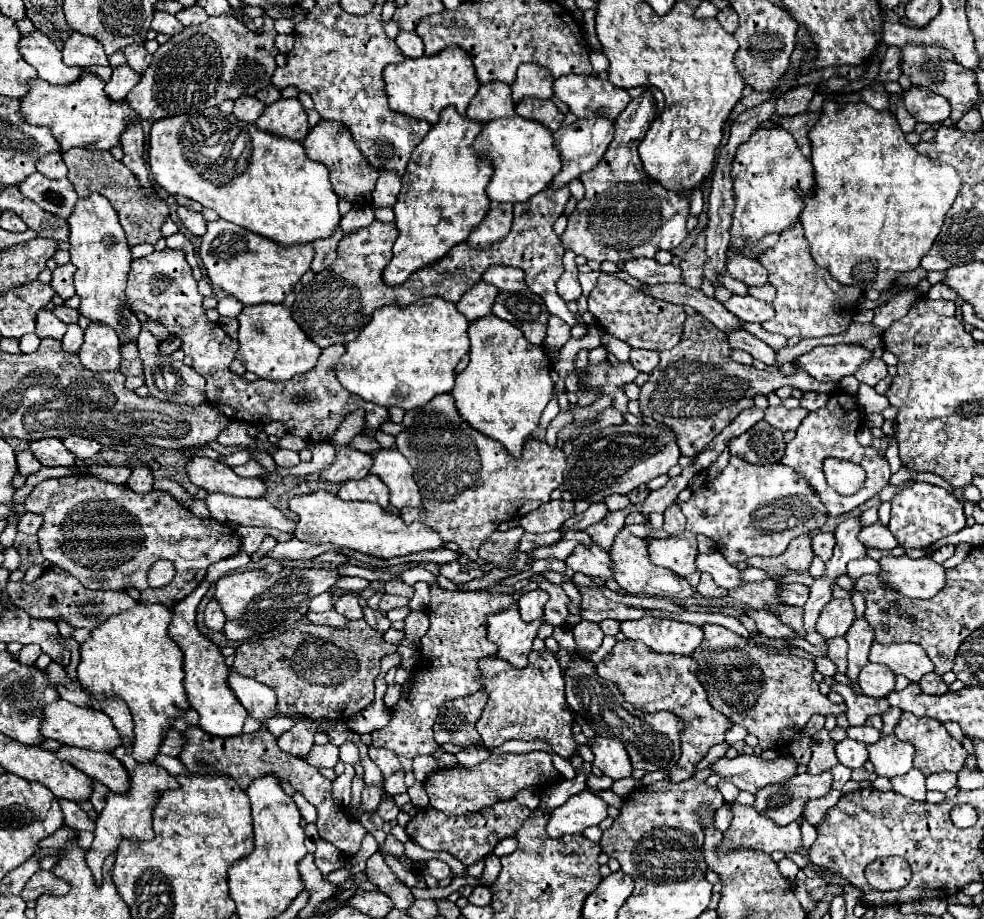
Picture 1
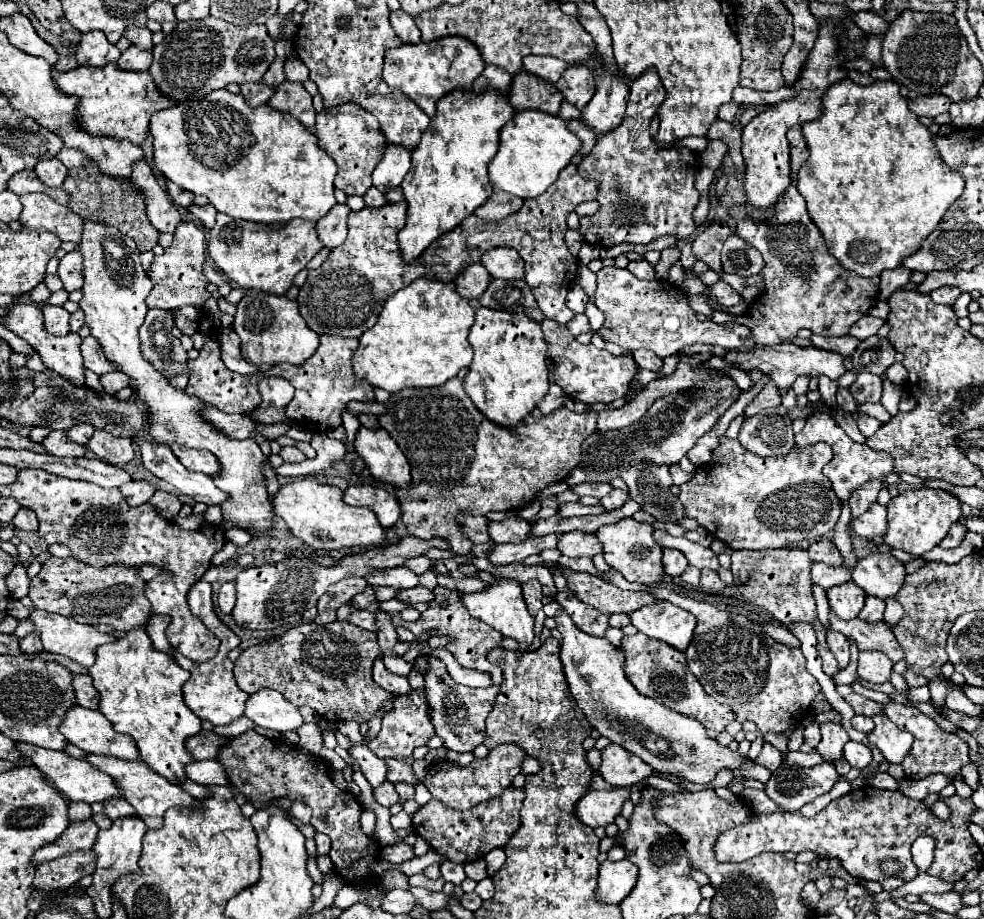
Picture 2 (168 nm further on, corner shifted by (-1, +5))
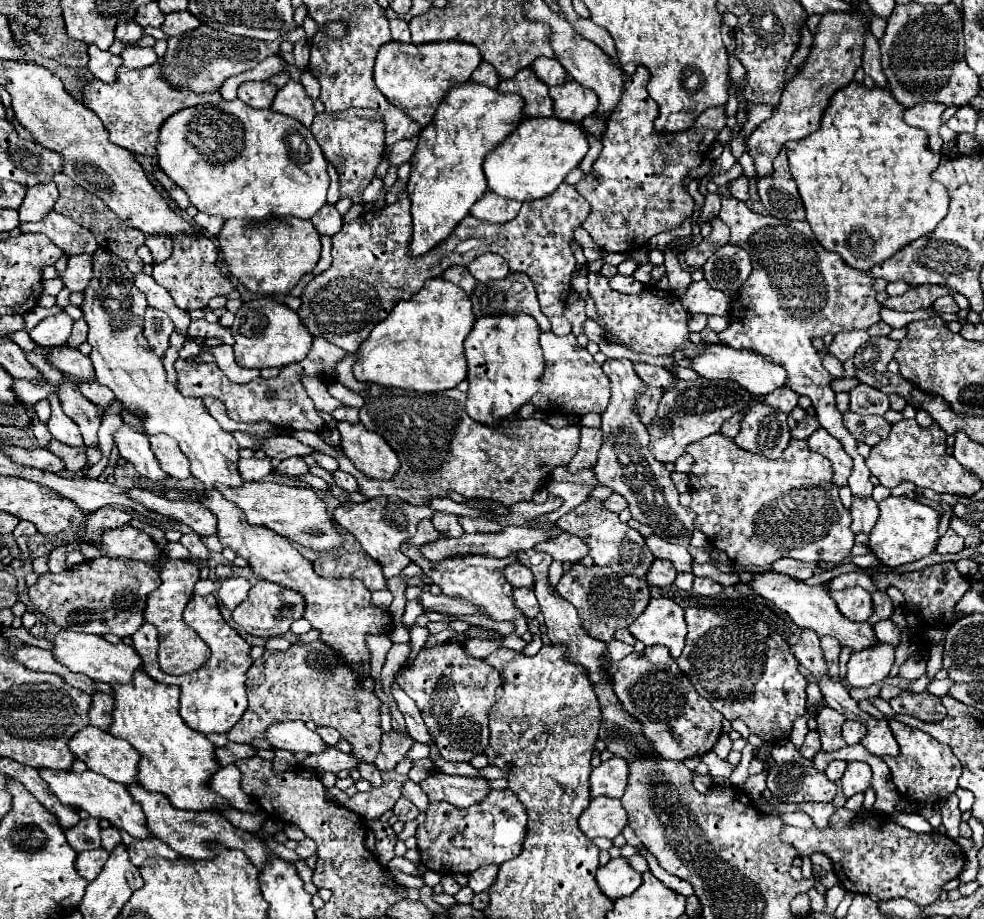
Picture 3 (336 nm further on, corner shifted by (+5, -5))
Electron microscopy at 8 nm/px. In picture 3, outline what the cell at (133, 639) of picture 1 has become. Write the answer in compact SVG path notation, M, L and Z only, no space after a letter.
M142 669L134 671L134 677L126 685L112 685L112 725L110 735L126 739L138 753L138 783L148 791L164 793L176 809L210 811L212 805L228 805L226 799L212 793L206 783L220 769L214 761L214 745L206 735L196 733L184 725L178 715L180 689L176 685L164 685L148 677Z

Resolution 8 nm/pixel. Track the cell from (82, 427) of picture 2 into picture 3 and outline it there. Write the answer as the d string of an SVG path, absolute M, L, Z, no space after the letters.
M50 395L48 401L52 405L52 417L48 421L48 429L50 429L52 437L58 439L58 441L62 441L64 445L82 447L84 445L84 439L80 437L80 429L78 429L78 425L68 415L64 415L58 397L56 395Z

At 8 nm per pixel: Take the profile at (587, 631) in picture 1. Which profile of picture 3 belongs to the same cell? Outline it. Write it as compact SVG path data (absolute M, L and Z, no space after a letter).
M580 563L572 565L572 569L562 575L560 583L556 585L556 591L562 599L566 599L576 607L584 631L590 637L604 643L612 641L616 629L628 627L646 609L652 597L648 583L640 581L638 577L618 575L618 573L612 573L612 569L604 569L598 565L584 567Z

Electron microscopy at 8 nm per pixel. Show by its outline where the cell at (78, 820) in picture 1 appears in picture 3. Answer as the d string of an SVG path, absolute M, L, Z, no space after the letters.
M108 827L108 829L102 829L100 831L100 835L102 835L102 847L106 849L106 851L110 851L110 849L114 849L122 839L120 839L120 833L118 833L118 829L114 829L114 827Z

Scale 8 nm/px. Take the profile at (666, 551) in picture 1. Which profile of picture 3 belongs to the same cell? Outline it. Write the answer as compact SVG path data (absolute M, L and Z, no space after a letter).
M656 559L652 569L648 571L648 585L654 585L654 587L666 587L666 585L672 585L676 579L676 569L672 567L670 561L666 559Z

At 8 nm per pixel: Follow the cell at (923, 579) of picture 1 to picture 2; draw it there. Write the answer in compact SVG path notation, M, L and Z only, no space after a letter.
M890 553L868 555L860 559L852 569L852 581L856 585L860 585L868 595L876 595L886 601L884 623L890 625L890 629L894 629L904 615L902 605L894 599L904 583L904 577L904 563Z

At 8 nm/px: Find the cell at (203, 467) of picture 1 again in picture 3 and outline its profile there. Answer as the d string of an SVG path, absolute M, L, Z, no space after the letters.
M156 435L156 437L150 437L150 445L152 445L152 451L156 453L156 459L160 461L160 465L164 467L164 471L168 475L172 475L176 479L188 479L192 475L190 461L180 451L176 441L172 441L170 437L164 437L164 435Z

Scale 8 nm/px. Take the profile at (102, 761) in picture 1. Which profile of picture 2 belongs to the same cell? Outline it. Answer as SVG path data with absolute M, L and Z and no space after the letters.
M86 755L84 757L88 763L92 763L94 767L98 767L100 771L108 771L108 775L112 775L116 779L116 783L120 785L126 801L136 809L138 817L146 823L148 829L158 829L164 823L164 813L170 807L194 807L194 803L198 803L198 799L190 797L182 787L172 785L168 779L164 779L162 775L156 775L152 769L148 769L146 763L142 761L122 761L122 759L114 759L114 757L100 757L100 755Z

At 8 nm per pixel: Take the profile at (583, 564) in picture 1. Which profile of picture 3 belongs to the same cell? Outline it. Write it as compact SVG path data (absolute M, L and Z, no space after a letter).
M560 533L560 537L552 537L552 541L544 541L540 545L536 545L534 549L548 553L552 559L556 561L570 561L570 563L578 563L580 559L584 559L588 555L588 545L584 545L584 541L576 535L570 533Z

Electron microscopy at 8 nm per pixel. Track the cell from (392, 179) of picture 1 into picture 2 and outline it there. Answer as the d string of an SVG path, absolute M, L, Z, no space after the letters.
M388 145L382 161L372 173L372 183L376 189L386 193L398 187L408 171L410 171L410 151L406 151L406 147Z

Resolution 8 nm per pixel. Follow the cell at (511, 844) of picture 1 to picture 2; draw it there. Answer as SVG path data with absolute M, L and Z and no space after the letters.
M494 849L494 851L490 851L490 853L484 857L484 861L486 861L486 873L488 873L488 877L492 877L492 875L504 865L504 849Z

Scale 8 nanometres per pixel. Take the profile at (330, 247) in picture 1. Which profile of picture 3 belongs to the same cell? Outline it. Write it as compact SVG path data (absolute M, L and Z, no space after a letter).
M324 205L324 209L320 209L320 213L316 213L316 217L312 217L312 223L316 227L316 231L324 237L332 237L340 231L342 225L342 215L332 207L332 205Z

